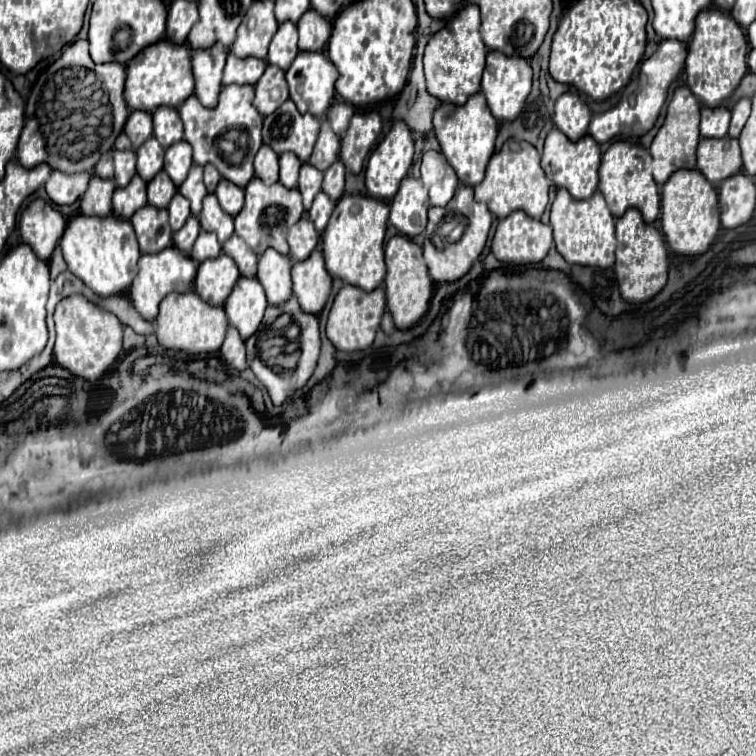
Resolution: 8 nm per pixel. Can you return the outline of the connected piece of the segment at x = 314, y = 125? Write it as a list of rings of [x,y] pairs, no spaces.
[[[287,100],[263,122],[263,142],[277,154],[293,152],[301,162],[309,160],[317,142],[321,120],[311,114],[299,114],[295,104]]]

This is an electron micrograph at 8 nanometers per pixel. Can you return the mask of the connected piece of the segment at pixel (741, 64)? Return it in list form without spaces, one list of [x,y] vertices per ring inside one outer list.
[[[717,8],[703,10],[695,20],[695,34],[689,42],[689,54],[685,62],[687,86],[709,108],[725,104],[739,86],[741,78],[747,74],[747,54],[749,42],[741,26],[729,14]]]

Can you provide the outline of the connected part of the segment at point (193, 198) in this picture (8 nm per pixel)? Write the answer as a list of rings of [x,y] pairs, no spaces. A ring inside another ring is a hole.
[[[197,164],[191,166],[187,180],[179,186],[179,192],[191,202],[191,214],[199,216],[201,202],[207,196],[207,188],[203,184],[203,168],[201,166],[197,166]]]

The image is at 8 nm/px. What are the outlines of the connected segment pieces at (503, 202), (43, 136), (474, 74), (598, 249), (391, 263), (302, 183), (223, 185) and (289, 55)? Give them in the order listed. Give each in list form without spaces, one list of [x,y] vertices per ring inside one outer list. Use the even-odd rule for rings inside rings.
[[[509,138],[503,148],[491,156],[485,180],[475,186],[475,200],[485,202],[497,218],[505,218],[515,210],[523,210],[531,218],[541,218],[549,202],[549,180],[545,178],[539,162],[541,154],[535,150],[533,144]]]
[[[77,40],[65,48],[63,56],[55,60],[33,84],[33,90],[25,108],[25,126],[17,146],[17,160],[25,168],[33,168],[41,162],[49,164],[51,170],[59,170],[65,174],[75,172],[91,172],[97,160],[113,150],[115,138],[123,132],[123,126],[129,116],[129,106],[123,100],[125,86],[125,66],[119,62],[95,64],[89,58],[89,42]]]
[[[467,4],[457,12],[457,16],[441,28],[437,34],[431,36],[425,48],[425,78],[427,78],[427,92],[441,102],[451,104],[465,104],[469,96],[479,92],[481,72],[485,68],[487,46],[479,34],[479,10],[475,4]]]
[[[559,188],[551,204],[551,228],[555,248],[569,264],[591,268],[609,268],[615,264],[615,218],[611,216],[601,192],[595,192],[587,200],[575,200],[565,188]]]
[[[393,236],[385,248],[385,264],[387,264],[387,276],[385,276],[387,308],[393,316],[395,326],[399,330],[407,330],[415,326],[421,320],[421,316],[427,312],[433,294],[433,280],[427,274],[423,250],[405,236]]]
[[[303,164],[301,172],[299,172],[299,186],[297,190],[303,196],[303,206],[305,210],[309,210],[309,206],[313,204],[313,198],[321,192],[321,182],[323,182],[323,172],[319,172],[315,166],[311,164]]]
[[[221,180],[221,182],[219,182],[219,186],[217,186],[217,190],[215,190],[215,196],[219,198],[221,208],[223,208],[227,214],[231,214],[231,216],[239,214],[239,212],[241,212],[241,206],[245,204],[245,190],[239,188],[239,186],[235,186],[235,184],[229,182],[229,180]]]
[[[285,22],[279,26],[279,30],[275,32],[275,36],[271,40],[267,62],[273,66],[279,66],[281,70],[287,70],[297,54],[299,54],[297,26],[291,22]]]

